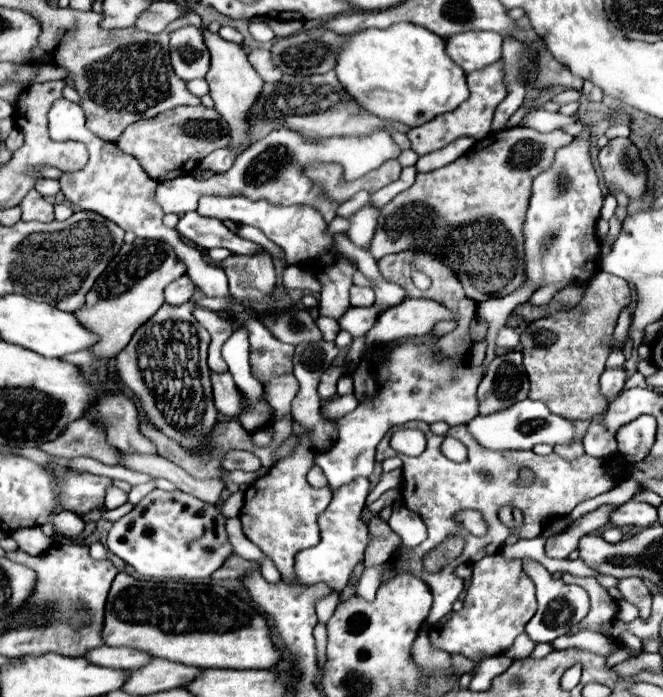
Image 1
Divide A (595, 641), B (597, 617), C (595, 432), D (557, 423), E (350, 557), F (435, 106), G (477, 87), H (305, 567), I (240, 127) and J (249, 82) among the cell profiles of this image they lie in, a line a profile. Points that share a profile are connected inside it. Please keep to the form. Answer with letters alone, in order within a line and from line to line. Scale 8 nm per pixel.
A
B
C
D
E H
F
G
I J

